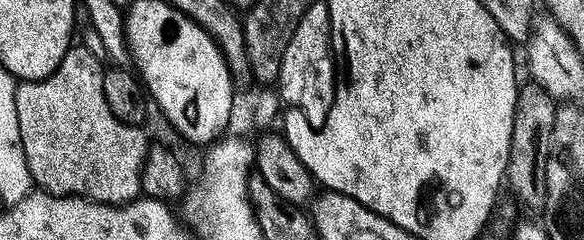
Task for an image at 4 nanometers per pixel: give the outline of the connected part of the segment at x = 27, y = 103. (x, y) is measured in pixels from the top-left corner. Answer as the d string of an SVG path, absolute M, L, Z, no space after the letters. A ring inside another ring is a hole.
M82 45L68 47L61 65L57 65L52 75L44 79L28 79L16 86L17 129L21 129L25 161L36 188L49 195L74 195L95 203L112 203L114 207L121 207L140 198L141 169L147 156L149 136L143 127L126 127L113 117L109 101L105 101L104 70L105 63L93 57L90 49Z

